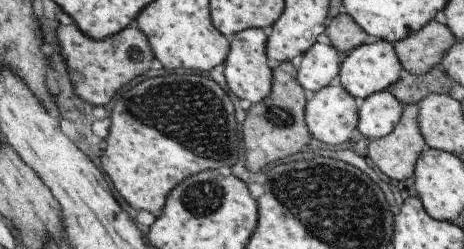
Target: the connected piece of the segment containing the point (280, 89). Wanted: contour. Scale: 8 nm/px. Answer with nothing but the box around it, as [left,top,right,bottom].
[241,61,314,172]

